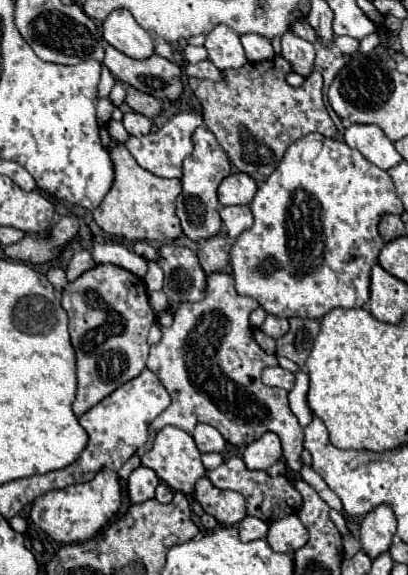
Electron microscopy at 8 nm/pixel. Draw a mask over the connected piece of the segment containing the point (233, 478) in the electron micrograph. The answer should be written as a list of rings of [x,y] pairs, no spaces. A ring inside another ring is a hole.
[[[230,457],[214,471],[208,471],[206,477],[216,485],[218,489],[232,489],[246,497],[248,503],[248,515],[258,517],[262,521],[276,521],[280,517],[286,517],[288,513],[298,513],[302,507],[302,495],[292,485],[292,481],[286,475],[270,477],[266,471],[252,471],[246,467],[242,457]]]

